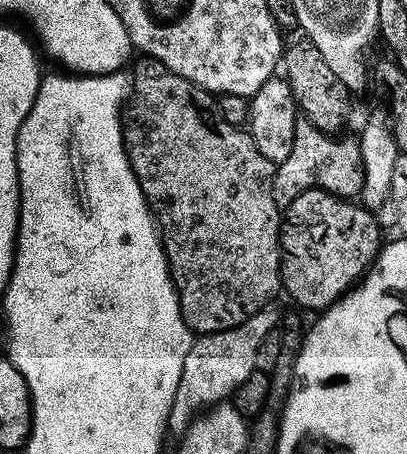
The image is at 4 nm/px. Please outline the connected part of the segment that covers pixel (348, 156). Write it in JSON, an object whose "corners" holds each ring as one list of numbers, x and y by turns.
{"corners":[[297,122,290,157,278,164,276,175,272,179,272,192,277,207,288,207,290,201,298,197,298,193,306,193,306,189,315,187,329,191,340,199,355,200,359,196,364,188,364,166,360,145,355,138,342,138,323,132,310,122]]}

